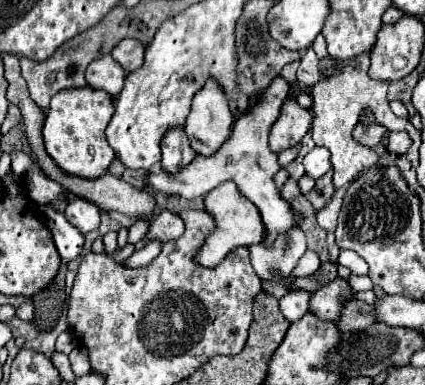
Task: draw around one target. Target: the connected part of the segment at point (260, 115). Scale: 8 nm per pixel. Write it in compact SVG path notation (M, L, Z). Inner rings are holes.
M278 75L278 79L274 79L270 83L270 87L266 89L258 107L254 107L250 111L250 115L246 113L236 119L230 139L214 155L210 155L210 157L198 155L190 165L184 167L184 171L178 171L178 173L154 169L146 175L146 181L144 181L146 189L154 191L154 193L162 193L166 197L192 201L196 197L206 195L210 189L218 187L224 181L234 181L238 185L240 193L246 195L260 209L262 221L268 231L264 243L270 245L278 233L286 233L288 229L294 227L292 215L290 215L290 203L278 195L278 189L274 185L274 175L280 169L278 155L274 151L270 151L270 147L268 147L268 131L270 131L272 123L276 121L280 107L284 103L284 99L288 97L288 91L290 91L290 85L286 83L286 79L282 79Z

